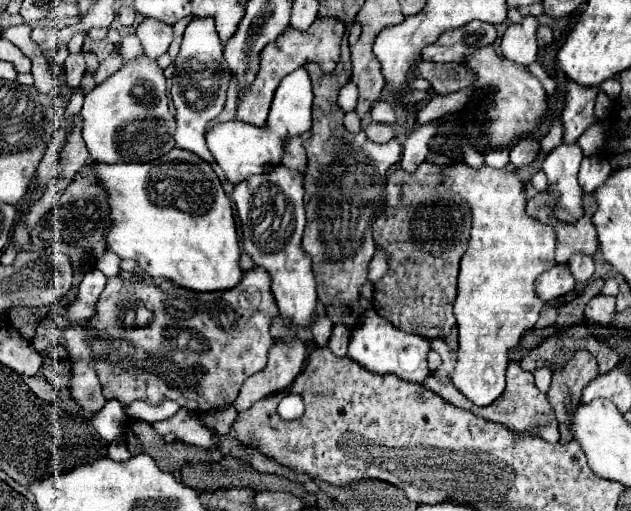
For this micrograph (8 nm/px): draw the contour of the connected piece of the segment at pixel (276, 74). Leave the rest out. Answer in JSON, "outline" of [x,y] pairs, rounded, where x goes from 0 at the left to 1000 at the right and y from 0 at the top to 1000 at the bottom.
{"outline":[[[501,35],[485,63],[475,63],[460,51],[456,63],[444,70],[444,78],[437,78],[437,86],[425,86],[425,94],[418,94],[418,102],[412,106],[412,149],[406,149],[406,164],[399,164],[399,180],[393,180],[387,196],[377,196],[374,231],[380,239],[393,239],[418,250],[434,180],[444,168],[447,153],[466,141],[469,133],[479,133],[485,121],[501,121],[513,141],[526,141],[539,110],[542,70],[545,70],[545,47],[532,35]]]}

